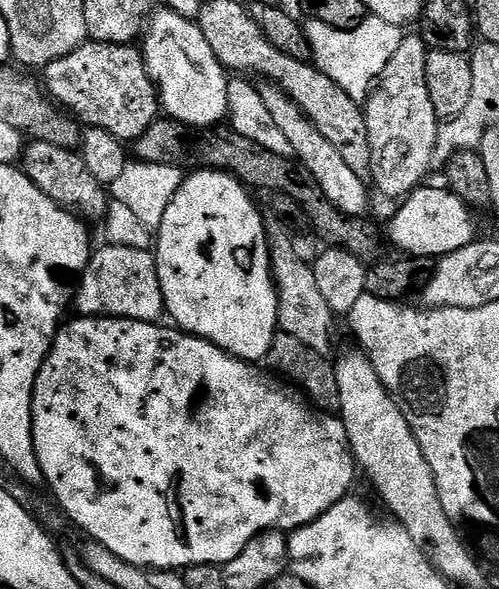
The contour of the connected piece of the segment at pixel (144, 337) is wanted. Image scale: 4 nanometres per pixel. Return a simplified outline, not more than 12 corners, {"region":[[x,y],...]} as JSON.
{"region":[[76,316],[34,452],[91,541],[234,560],[349,497],[343,422],[171,325]]}

